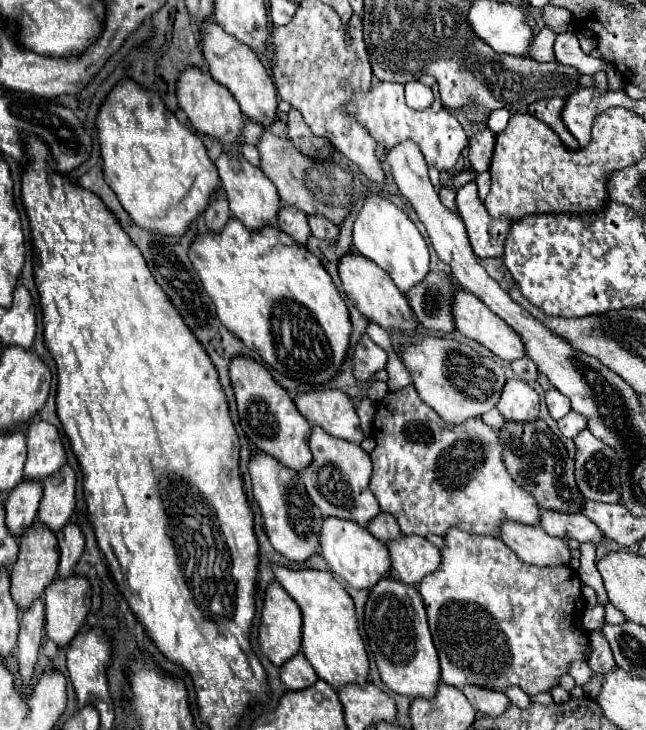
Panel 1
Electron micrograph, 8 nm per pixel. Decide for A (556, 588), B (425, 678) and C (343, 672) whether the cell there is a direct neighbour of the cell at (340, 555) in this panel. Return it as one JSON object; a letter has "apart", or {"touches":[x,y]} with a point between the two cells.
{"A":"apart","B":{"touches":[379,581]},"C":{"touches":[335,576]}}

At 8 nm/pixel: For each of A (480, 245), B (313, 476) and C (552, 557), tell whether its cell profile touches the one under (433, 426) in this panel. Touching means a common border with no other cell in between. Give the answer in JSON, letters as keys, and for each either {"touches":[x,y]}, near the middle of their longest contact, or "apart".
{"A":"apart","B":{"touches":[371,489]},"C":{"touches":[517,522]}}

